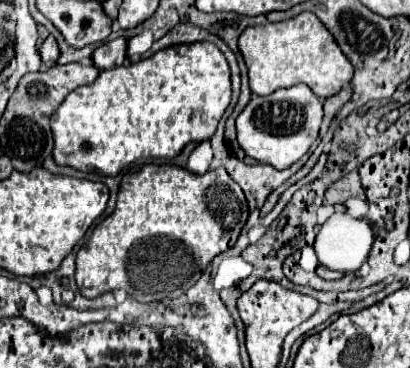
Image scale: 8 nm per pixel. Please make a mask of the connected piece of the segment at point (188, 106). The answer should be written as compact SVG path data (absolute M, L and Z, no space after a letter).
M192 42L192 44L180 44L180 46L170 46L166 50L160 50L156 52L154 56L150 58L144 58L144 60L138 60L138 62L132 62L132 64L122 64L122 66L116 66L112 70L102 70L98 74L98 78L88 84L88 86L80 86L76 90L72 90L64 102L54 110L52 114L52 134L54 134L54 150L52 150L52 156L56 160L56 164L60 166L72 166L76 170L96 170L104 176L116 176L124 166L128 166L130 162L138 160L138 158L174 158L182 152L182 148L188 144L188 142L202 142L202 140L208 140L214 132L216 132L216 126L224 114L224 110L228 108L230 104L230 96L232 96L232 90L230 90L230 66L224 58L224 54L210 42Z

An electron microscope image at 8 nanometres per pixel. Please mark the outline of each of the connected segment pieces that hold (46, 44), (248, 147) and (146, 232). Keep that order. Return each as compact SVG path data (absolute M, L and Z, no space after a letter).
M48 36L48 38L42 42L42 46L40 46L40 58L42 58L42 64L48 66L48 68L52 68L52 66L58 62L58 56L60 56L58 44L56 44L54 36Z
M306 84L280 88L270 96L252 94L250 102L236 118L236 138L240 148L254 160L272 164L278 170L290 168L300 160L318 138L322 122L322 102Z
M146 164L134 174L126 174L120 182L114 212L104 218L76 254L76 284L82 296L96 298L104 292L122 288L138 302L158 302L180 298L192 288L210 260L234 246L248 218L248 204L242 188L224 168L206 174L192 174L174 164Z

